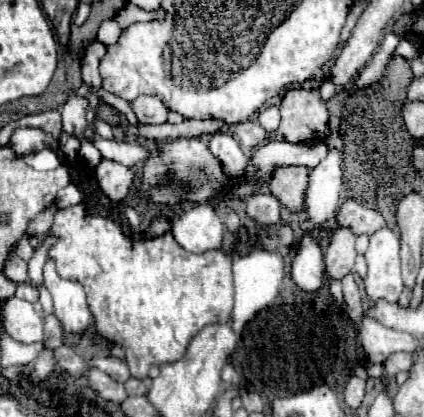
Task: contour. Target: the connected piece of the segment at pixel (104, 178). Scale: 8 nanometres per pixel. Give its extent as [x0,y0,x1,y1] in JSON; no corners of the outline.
[95,158,133,202]

